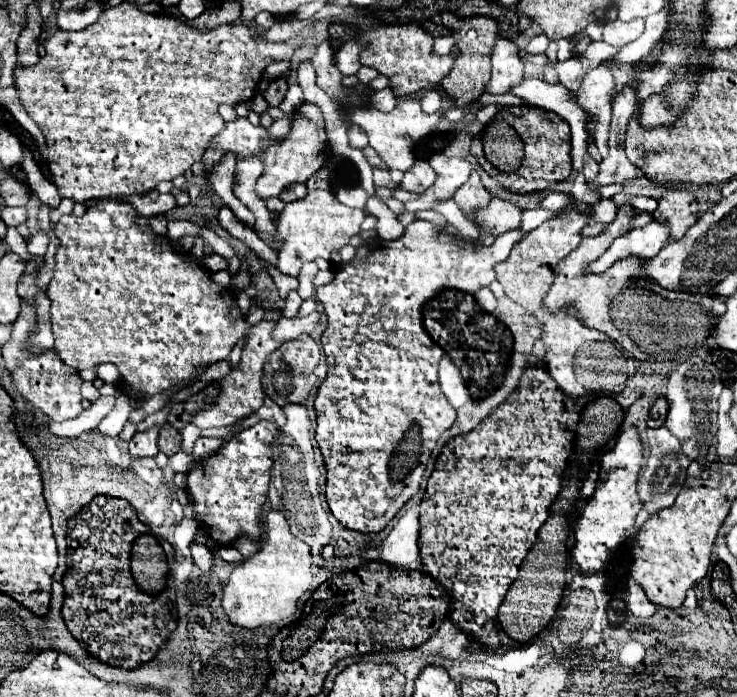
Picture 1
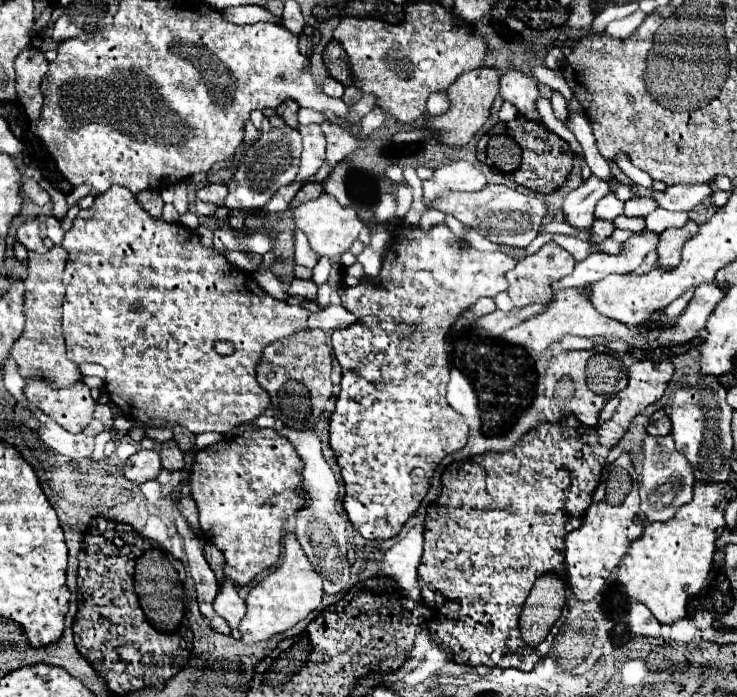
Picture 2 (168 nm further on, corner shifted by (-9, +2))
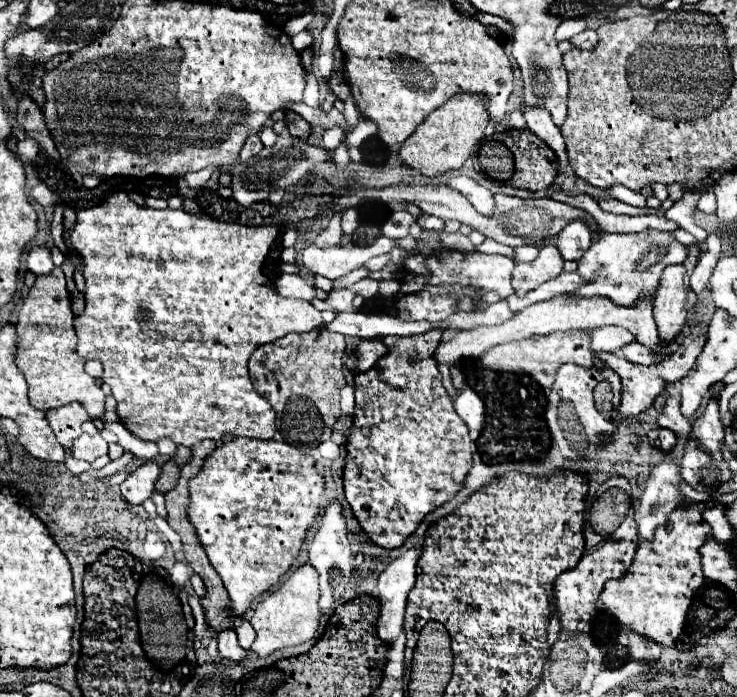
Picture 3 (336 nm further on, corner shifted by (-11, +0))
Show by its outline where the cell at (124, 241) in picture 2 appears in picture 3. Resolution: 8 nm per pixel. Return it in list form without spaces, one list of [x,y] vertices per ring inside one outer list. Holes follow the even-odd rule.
[[[114,193],[100,205],[90,207],[90,209],[80,209],[76,215],[78,219],[70,235],[70,241],[72,241],[72,247],[84,257],[84,279],[86,279],[86,295],[84,295],[86,309],[80,317],[74,319],[74,329],[80,339],[78,353],[86,359],[98,359],[104,363],[104,383],[108,383],[112,389],[112,395],[118,403],[116,413],[120,421],[126,425],[126,429],[144,441],[158,441],[162,437],[168,437],[176,445],[186,445],[186,447],[192,447],[194,443],[204,441],[204,439],[220,441],[224,435],[272,439],[276,433],[276,413],[272,405],[252,387],[252,381],[248,377],[248,367],[246,367],[248,359],[252,351],[264,343],[272,343],[288,333],[304,333],[304,331],[312,331],[324,325],[320,311],[314,309],[310,301],[280,297],[280,293],[272,289],[272,281],[264,277],[262,265],[264,265],[264,259],[268,257],[270,247],[278,239],[278,227],[274,225],[246,227],[238,223],[224,223],[218,219],[212,219],[206,213],[192,215],[192,213],[186,213],[184,209],[170,209],[170,207],[150,209],[144,205],[136,205],[124,193]]]

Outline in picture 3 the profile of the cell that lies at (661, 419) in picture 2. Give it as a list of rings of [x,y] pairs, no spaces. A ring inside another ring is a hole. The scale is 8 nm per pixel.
[[[654,429],[654,435],[656,435],[656,439],[660,439],[664,453],[670,453],[670,451],[674,449],[674,445],[676,445],[676,435],[672,435],[668,429],[666,429],[666,431],[664,431],[664,429]]]

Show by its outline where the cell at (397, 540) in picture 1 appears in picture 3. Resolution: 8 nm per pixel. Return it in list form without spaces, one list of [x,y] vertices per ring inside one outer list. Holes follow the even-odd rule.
[[[408,549],[402,557],[394,559],[386,571],[380,573],[376,599],[380,601],[380,617],[378,617],[378,637],[394,645],[398,635],[402,633],[406,597],[414,587],[416,579],[416,561],[418,549]]]

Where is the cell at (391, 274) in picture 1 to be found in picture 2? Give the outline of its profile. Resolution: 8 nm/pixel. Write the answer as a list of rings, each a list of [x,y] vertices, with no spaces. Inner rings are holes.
[[[444,223],[428,231],[406,227],[392,239],[378,277],[364,277],[352,287],[338,285],[342,305],[358,317],[358,323],[332,333],[334,355],[342,367],[342,383],[340,395],[336,397],[336,411],[330,417],[330,447],[346,485],[342,505],[350,523],[364,539],[390,539],[398,535],[424,499],[438,463],[448,453],[466,445],[468,425],[446,401],[446,383],[450,379],[446,335],[458,315],[480,297],[496,297],[508,289],[504,275],[514,265],[514,259],[502,251],[482,253],[472,249]],[[416,467],[426,473],[422,483],[414,483],[410,477]]]

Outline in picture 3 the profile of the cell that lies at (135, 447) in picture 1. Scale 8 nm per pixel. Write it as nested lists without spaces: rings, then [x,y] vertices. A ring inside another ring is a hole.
[[[146,461],[136,471],[132,471],[128,475],[128,479],[120,485],[122,497],[126,499],[126,503],[140,505],[148,497],[152,497],[154,483],[156,483],[158,475],[160,475],[160,467],[156,463],[152,463],[152,461]]]

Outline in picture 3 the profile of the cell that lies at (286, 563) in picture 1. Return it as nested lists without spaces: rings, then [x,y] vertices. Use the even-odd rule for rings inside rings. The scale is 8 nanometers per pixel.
[[[302,565],[294,569],[288,579],[266,599],[262,599],[252,615],[252,627],[256,631],[256,641],[252,643],[252,651],[258,657],[268,657],[278,649],[300,645],[304,641],[310,641],[320,625],[320,585],[318,585],[318,573],[312,565]]]

